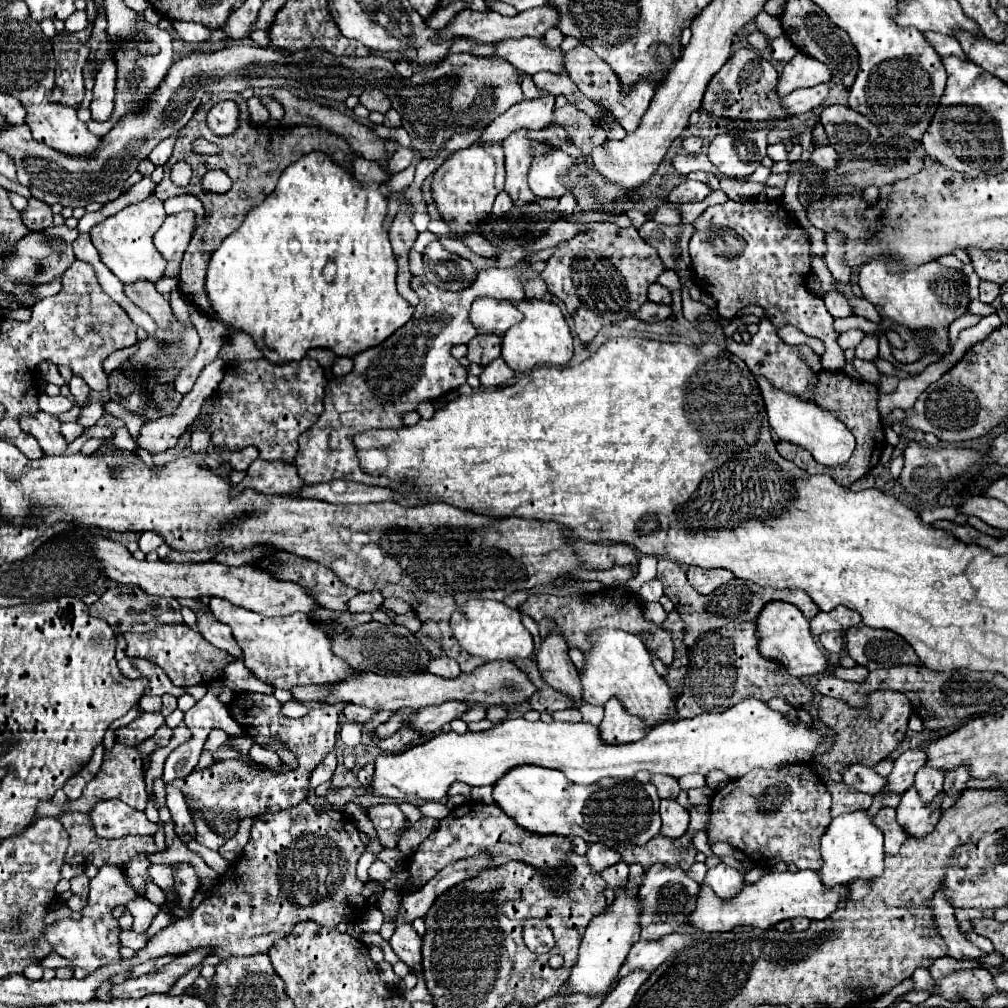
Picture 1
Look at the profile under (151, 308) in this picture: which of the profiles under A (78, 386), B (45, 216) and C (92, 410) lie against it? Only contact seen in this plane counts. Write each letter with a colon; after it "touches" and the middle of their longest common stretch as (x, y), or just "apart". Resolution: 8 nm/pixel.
A: apart
B: apart
C: apart

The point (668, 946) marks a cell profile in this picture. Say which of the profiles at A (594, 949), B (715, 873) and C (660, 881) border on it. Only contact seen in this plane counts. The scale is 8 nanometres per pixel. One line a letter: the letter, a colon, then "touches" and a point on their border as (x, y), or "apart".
A: touches (621, 965)
B: apart
C: touches (658, 938)

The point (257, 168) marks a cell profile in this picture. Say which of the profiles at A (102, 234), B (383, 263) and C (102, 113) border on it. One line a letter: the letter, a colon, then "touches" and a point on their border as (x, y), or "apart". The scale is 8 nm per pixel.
A: touches (158, 198)
B: touches (276, 186)
C: apart

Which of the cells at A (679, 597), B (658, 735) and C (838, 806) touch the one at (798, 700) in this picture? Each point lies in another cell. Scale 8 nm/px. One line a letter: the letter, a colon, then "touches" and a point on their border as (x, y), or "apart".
A: touches (721, 627)
B: touches (725, 709)
C: apart

